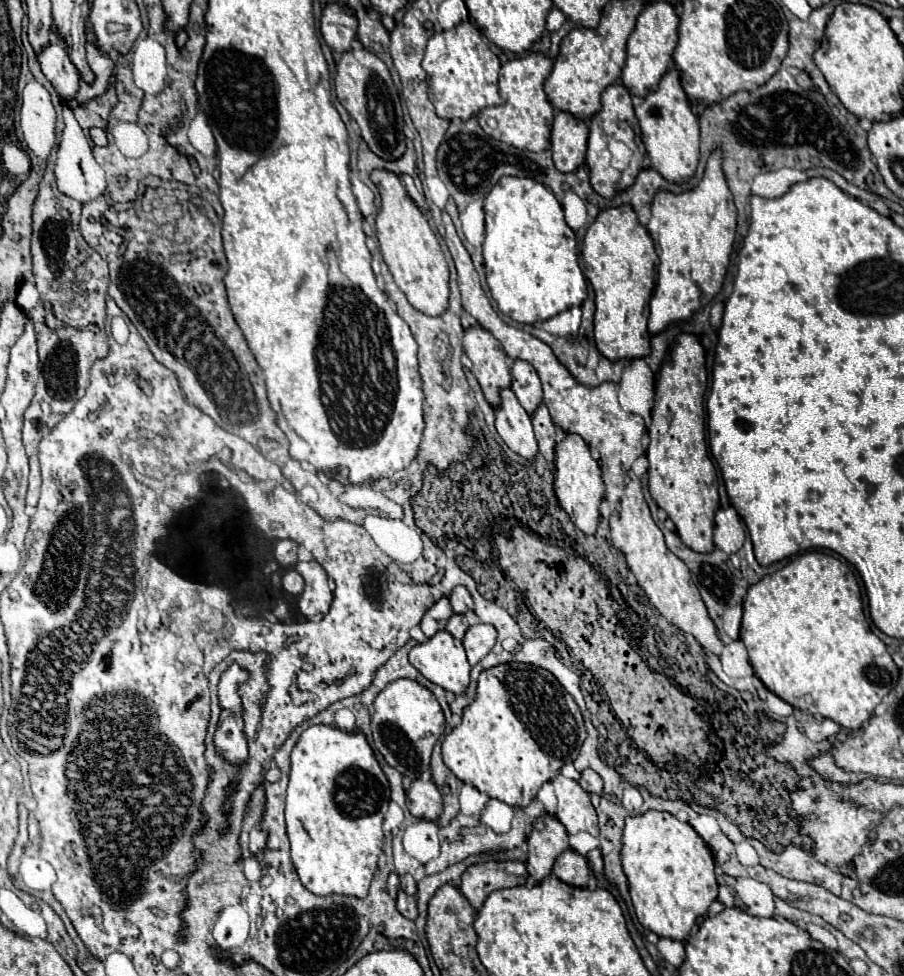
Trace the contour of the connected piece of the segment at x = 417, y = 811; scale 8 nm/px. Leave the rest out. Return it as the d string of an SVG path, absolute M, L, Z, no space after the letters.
M416 778L406 792L406 804L412 816L436 820L442 812L442 794L432 780Z

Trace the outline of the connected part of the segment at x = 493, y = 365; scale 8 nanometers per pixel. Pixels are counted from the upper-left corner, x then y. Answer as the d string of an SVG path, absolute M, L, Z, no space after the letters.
M482 326L464 332L464 352L472 360L472 372L478 378L486 400L498 406L498 390L510 386L510 360L502 344Z

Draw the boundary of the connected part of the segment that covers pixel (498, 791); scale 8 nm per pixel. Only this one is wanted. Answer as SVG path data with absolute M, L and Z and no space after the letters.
M506 662L480 672L476 696L464 708L462 722L444 738L442 756L446 766L462 782L472 784L490 798L498 798L510 806L528 806L540 786L558 774L560 766L576 760L584 740L586 728L582 712L574 698L562 690L562 684L554 678L554 674L540 666Z

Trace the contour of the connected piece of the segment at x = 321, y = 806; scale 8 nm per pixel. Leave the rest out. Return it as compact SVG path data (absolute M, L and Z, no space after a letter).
M316 724L302 732L292 748L290 782L286 790L286 830L292 846L292 862L302 884L318 896L346 894L366 898L372 876L382 854L382 820L390 804L390 784L374 750L362 732L344 732L334 726Z

